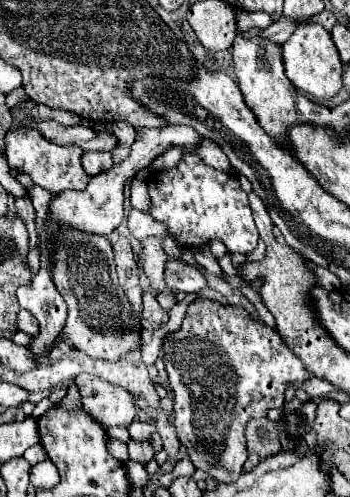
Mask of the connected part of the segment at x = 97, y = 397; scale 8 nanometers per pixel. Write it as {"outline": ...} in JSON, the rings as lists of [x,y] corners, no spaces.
{"outline":[[[78,377],[74,381],[82,395],[82,405],[104,427],[128,427],[136,409],[132,395],[98,377]]]}

